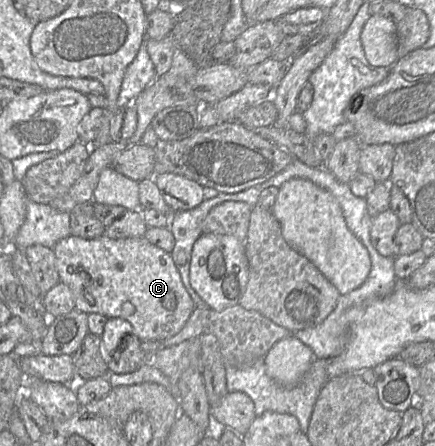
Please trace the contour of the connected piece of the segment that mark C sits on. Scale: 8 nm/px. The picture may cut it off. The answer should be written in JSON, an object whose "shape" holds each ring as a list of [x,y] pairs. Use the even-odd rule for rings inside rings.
{"shape":[[[70,235],[60,240],[53,251],[60,282],[72,291],[75,309],[126,320],[141,342],[164,341],[174,336],[195,308],[171,254],[144,237],[111,239],[102,235],[83,239]],[[125,302],[135,306],[133,314],[123,312]]]}

